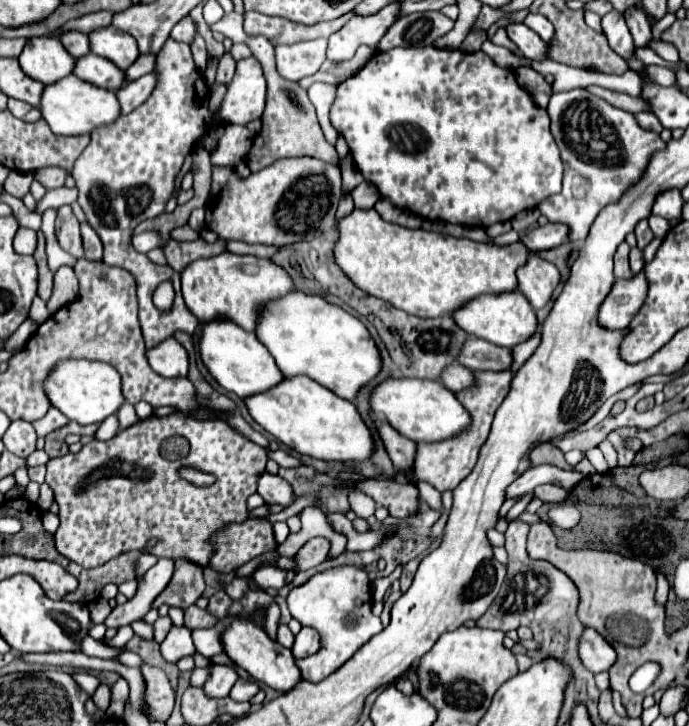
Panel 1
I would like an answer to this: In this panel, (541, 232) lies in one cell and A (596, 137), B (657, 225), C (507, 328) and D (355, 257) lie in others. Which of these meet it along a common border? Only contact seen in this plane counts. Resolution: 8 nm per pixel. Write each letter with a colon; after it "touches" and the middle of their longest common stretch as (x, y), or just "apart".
A: touches (563, 224)
B: apart
C: apart
D: touches (525, 246)

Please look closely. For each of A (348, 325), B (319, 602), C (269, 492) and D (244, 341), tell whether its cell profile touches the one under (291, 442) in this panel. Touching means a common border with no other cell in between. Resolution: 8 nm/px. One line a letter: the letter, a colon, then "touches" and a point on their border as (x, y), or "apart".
A: touches (320, 385)
B: apart
C: apart
D: touches (264, 391)

